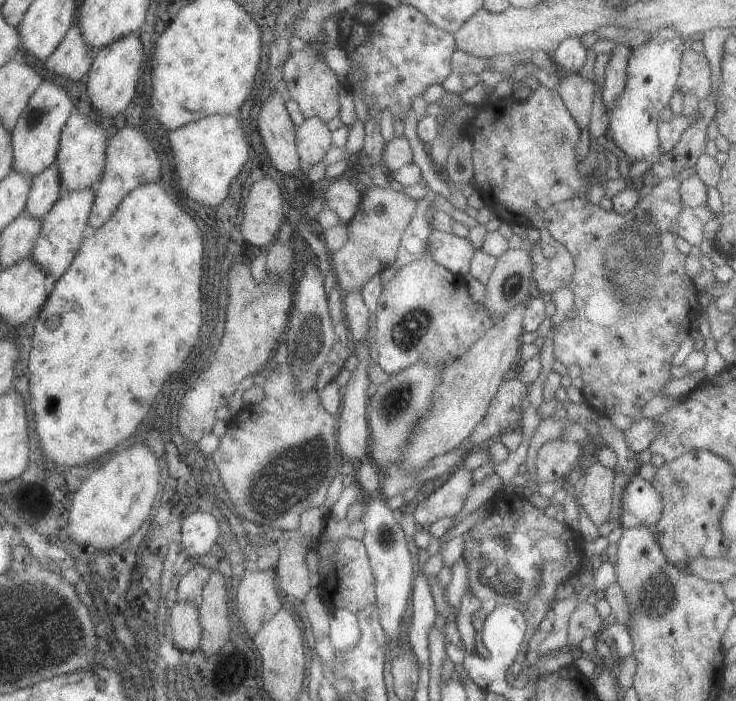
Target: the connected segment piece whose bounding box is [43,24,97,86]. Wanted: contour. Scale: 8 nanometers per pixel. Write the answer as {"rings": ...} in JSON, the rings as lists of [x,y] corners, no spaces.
{"rings":[[[76,24],[69,27],[57,48],[43,61],[48,72],[61,76],[78,85],[88,71],[95,56],[95,49],[89,49],[81,40],[80,30]]]}

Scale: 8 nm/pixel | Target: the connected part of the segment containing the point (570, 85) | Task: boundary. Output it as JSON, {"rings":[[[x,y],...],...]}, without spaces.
{"rings":[[[559,73],[559,78],[555,91],[567,113],[573,121],[577,121],[580,130],[587,129],[592,112],[593,93],[596,91],[595,82],[581,78],[577,73]]]}

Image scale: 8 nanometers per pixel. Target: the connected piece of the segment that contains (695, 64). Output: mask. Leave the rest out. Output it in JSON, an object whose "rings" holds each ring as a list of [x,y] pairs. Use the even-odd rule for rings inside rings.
{"rings":[[[685,49],[680,59],[675,90],[683,96],[703,99],[709,95],[710,68],[702,53]]]}

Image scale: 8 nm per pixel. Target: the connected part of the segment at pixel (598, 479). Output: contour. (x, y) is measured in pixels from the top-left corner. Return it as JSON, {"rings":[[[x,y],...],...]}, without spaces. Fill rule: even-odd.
{"rings":[[[597,461],[584,469],[583,488],[575,496],[578,507],[583,508],[593,525],[605,523],[613,505],[612,488],[615,474]]]}

